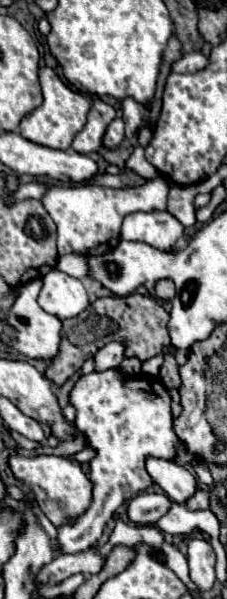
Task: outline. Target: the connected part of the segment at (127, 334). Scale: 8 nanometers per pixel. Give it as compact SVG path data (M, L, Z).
M132 293L126 297L102 297L92 303L92 311L84 311L74 319L62 321L62 343L58 355L52 359L52 363L46 367L44 377L54 385L60 387L68 381L68 377L74 375L74 371L80 371L82 363L92 357L96 351L100 351L108 341L124 341L126 345L126 357L140 357L142 361L162 353L164 347L170 345L170 335L166 329L170 315L166 309L152 297Z

